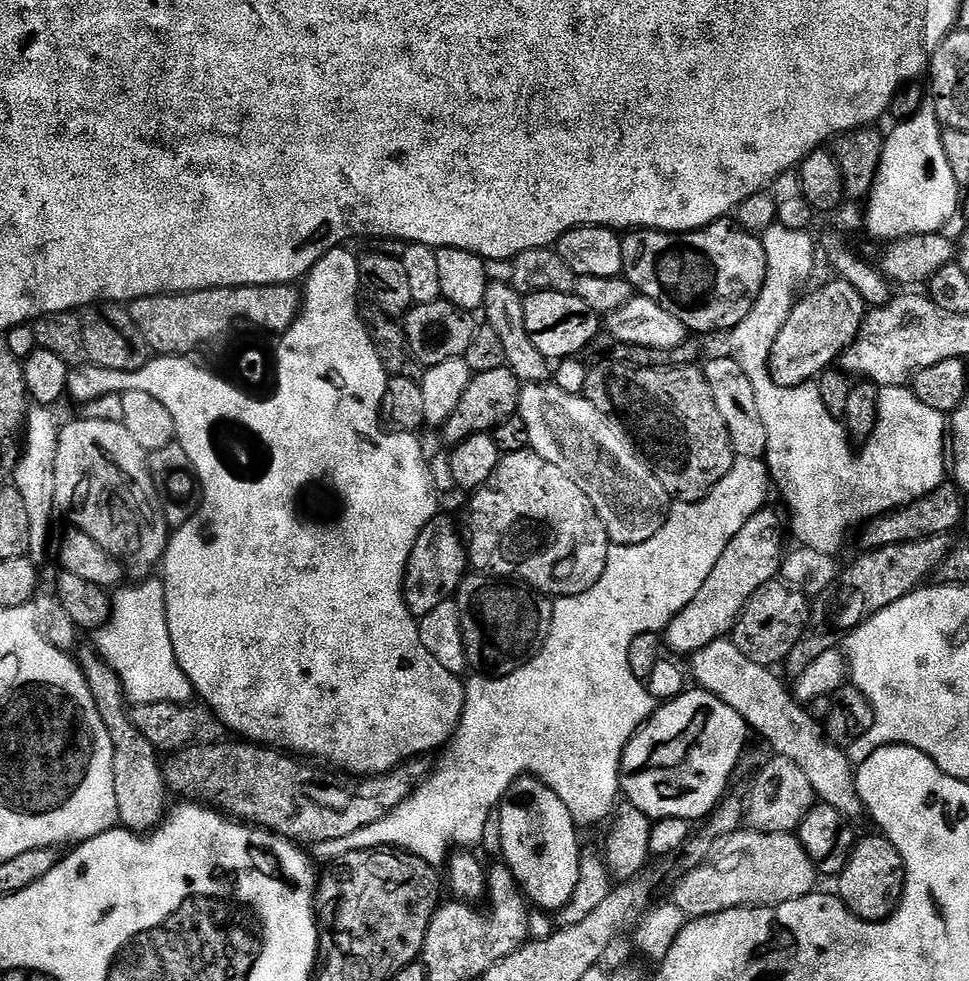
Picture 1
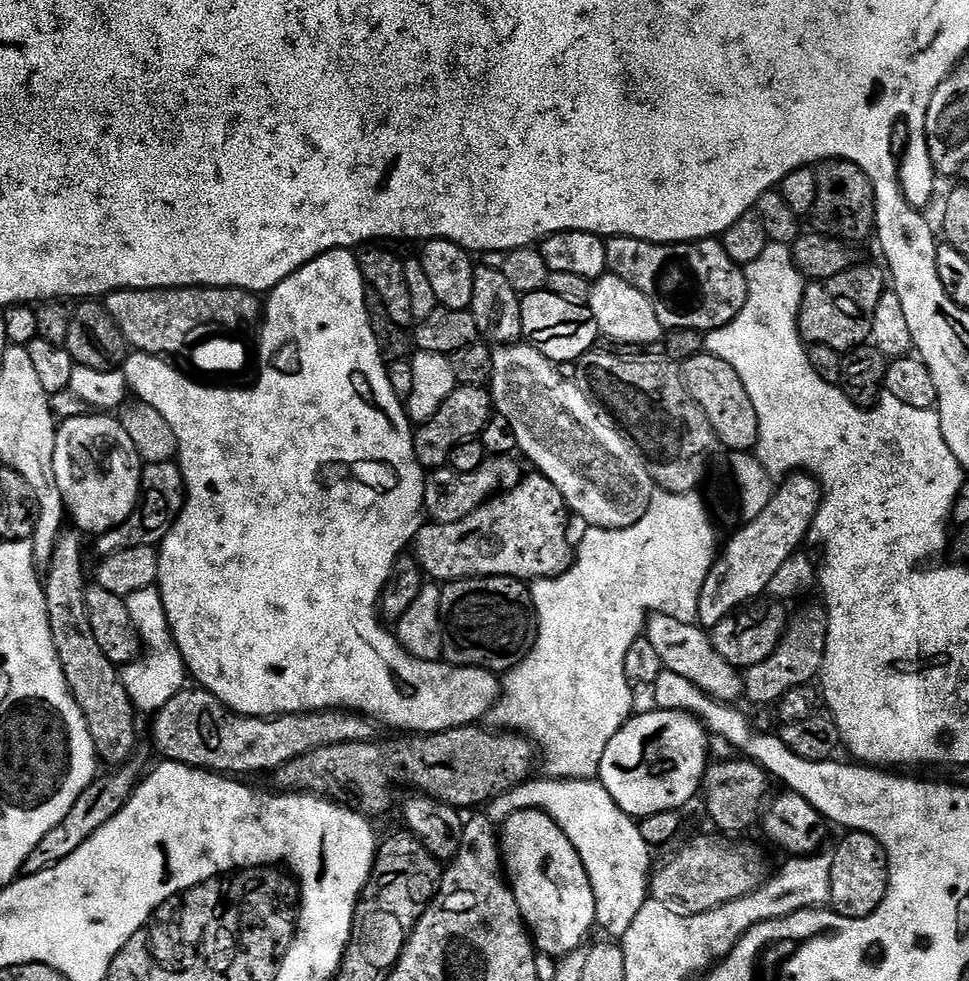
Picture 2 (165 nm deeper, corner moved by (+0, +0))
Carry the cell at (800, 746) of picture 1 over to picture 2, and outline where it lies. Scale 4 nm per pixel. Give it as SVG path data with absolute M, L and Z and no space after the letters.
M670 614L649 615L646 625L646 639L654 650L658 650L658 658L662 658L665 669L674 674L682 674L689 682L694 682L698 690L702 690L723 704L732 704L744 696L744 678L741 669L735 668L712 644L711 635L703 627L695 623L679 620Z

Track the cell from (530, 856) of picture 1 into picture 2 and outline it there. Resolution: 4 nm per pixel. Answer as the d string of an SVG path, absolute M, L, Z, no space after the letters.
M527 808L525 812L512 812L505 820L508 821L504 828L502 824L499 833L502 863L507 882L518 902L518 910L528 925L529 933L534 937L537 949L543 955L545 952L553 958L561 958L572 951L583 949L588 931L596 928L596 899L578 850L574 850L570 838L566 838L563 827L557 821L555 824L544 810Z

